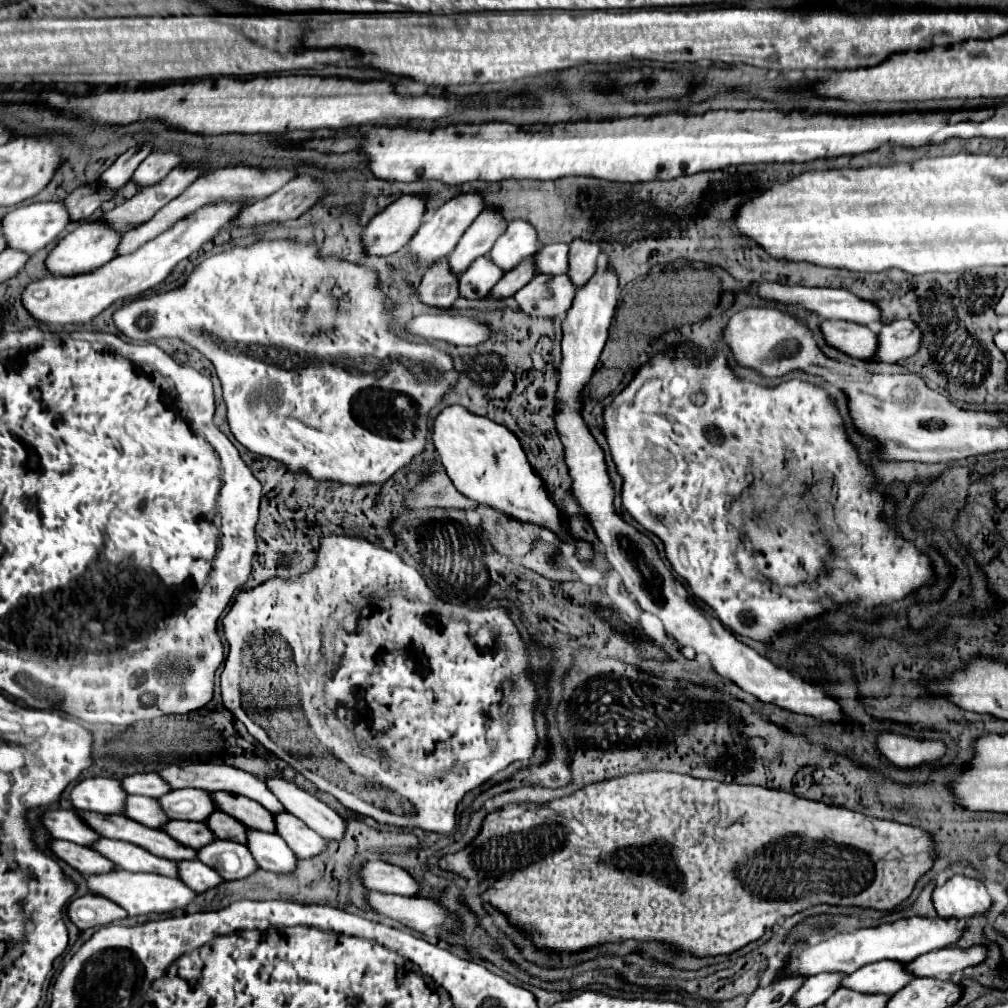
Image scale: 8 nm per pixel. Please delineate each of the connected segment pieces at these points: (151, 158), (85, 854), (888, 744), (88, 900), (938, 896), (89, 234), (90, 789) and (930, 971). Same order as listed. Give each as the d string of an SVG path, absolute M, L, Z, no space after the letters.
M155 150L151 152L135 170L133 182L137 188L147 188L147 184L155 184L161 180L161 176L167 176L175 166L179 164L179 156L175 152L165 152L165 150Z
M51 840L49 842L49 850L63 862L67 862L69 866L73 866L79 872L85 874L103 874L115 868L115 864L111 864L107 858L103 858L99 852L87 848L87 846L79 846L73 842L65 842L65 840Z
M897 734L879 736L881 754L897 768L917 768L921 762L939 760L945 754L945 746L937 740L915 740Z
M87 894L71 900L71 904L67 906L67 916L79 930L87 930L93 926L105 926L115 920L127 918L127 912L119 904L113 904L107 898Z
M957 874L943 886L935 888L933 904L939 918L967 920L971 916L989 912L989 908L993 906L993 898L989 896L981 880Z
M93 220L93 222L83 222L79 224L77 230L69 232L67 236L63 236L57 246L47 254L45 258L45 268L49 274L61 274L61 276L75 276L75 274L85 274L91 272L99 266L103 266L105 262L109 262L115 254L115 248L121 240L121 234L107 228L101 220Z
M85 778L71 790L71 802L79 810L99 814L121 814L125 806L125 792L115 778Z
M973 946L969 950L941 948L917 956L917 960L911 960L909 964L905 964L905 968L909 974L917 978L949 978L955 972L961 972L963 968L979 964L983 960L985 960L983 946Z

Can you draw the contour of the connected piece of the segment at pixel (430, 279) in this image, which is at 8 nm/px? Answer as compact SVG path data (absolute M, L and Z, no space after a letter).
M447 260L429 266L417 286L419 300L435 308L451 308L451 304L459 298L457 294L457 276L449 270Z

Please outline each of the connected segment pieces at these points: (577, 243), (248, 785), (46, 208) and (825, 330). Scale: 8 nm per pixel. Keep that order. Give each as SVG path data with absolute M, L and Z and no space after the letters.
M573 240L569 246L569 280L577 284L577 288L585 286L589 278L595 272L595 262L599 256L599 246L593 242L583 242L583 240Z
M195 762L195 764L187 764L187 766L169 766L169 768L163 768L161 772L157 772L173 790L175 788L223 788L225 792L233 792L233 794L239 794L239 796L247 796L259 804L263 804L265 808L269 808L269 812L283 812L285 808L281 806L281 802L269 792L269 788L265 784L261 784L261 780L253 778L249 772L245 770L239 770L239 768L233 768L233 766L227 766L227 764L215 764L215 762Z
M35 202L11 210L1 218L7 248L33 254L51 244L69 224L63 202Z
M823 320L819 324L825 342L843 354L869 360L877 348L877 334L867 326L845 320Z

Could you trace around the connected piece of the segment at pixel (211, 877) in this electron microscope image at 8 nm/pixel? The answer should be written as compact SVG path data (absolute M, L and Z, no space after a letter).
M179 860L177 868L181 882L187 884L193 892L205 892L207 888L215 888L223 882L213 868L201 864L199 860Z

